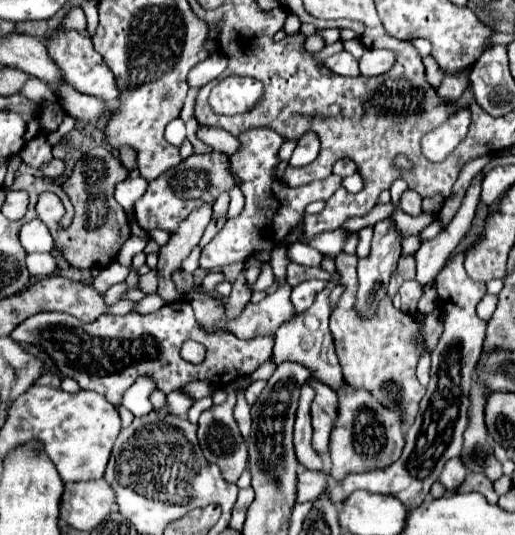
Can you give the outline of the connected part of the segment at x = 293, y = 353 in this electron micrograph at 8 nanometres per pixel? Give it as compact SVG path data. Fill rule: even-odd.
M335 271L333 279L327 283L325 291L321 291L317 295L315 303L307 311L299 313L295 319L291 319L289 323L283 323L281 329L277 329L275 347L273 347L275 363L283 363L285 359L289 359L293 363L301 363L303 367L309 367L311 375L317 375L321 379L321 383L329 383L329 387L333 387L333 391L339 391L341 387L345 387L343 375L341 375L341 365L339 365L339 359L333 349L333 335L329 331L329 315L331 315L329 293L333 291L333 287L337 287L337 279L339 279L339 275Z

